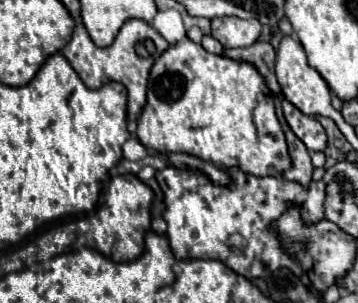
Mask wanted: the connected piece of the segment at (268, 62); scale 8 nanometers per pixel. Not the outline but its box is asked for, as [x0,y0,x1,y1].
[222,41,280,97]

